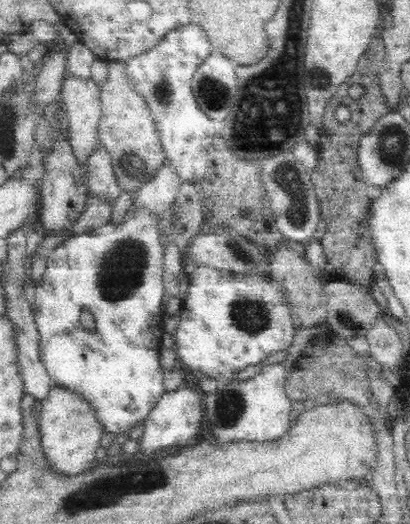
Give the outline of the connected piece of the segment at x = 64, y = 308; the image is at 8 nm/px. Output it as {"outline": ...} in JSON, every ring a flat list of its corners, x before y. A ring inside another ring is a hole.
{"outline":[[134,203,129,209,123,212,123,216,117,222,113,222,113,220,107,218,99,226,91,226,91,228,81,230,80,233,63,238,62,242,54,247,51,256,46,258,47,267,44,274,41,275,41,280,37,282,36,301,32,306,32,314,41,334,41,355,43,355,43,363,48,370,49,376,53,380,54,385,65,385,73,389,73,391,89,397,102,423,106,426,106,430,111,432,127,432,138,421,143,422,148,412,166,392,163,383,164,370,159,363,161,338,164,334,164,315,161,313,161,304,163,304,165,292,167,292,165,282,163,282,163,250,165,250,165,238,163,238,163,231,161,231,163,229,159,223,162,220,162,213,163,211,158,212,156,208],[83,310,87,310,93,316,96,328,82,327,81,312]]}

